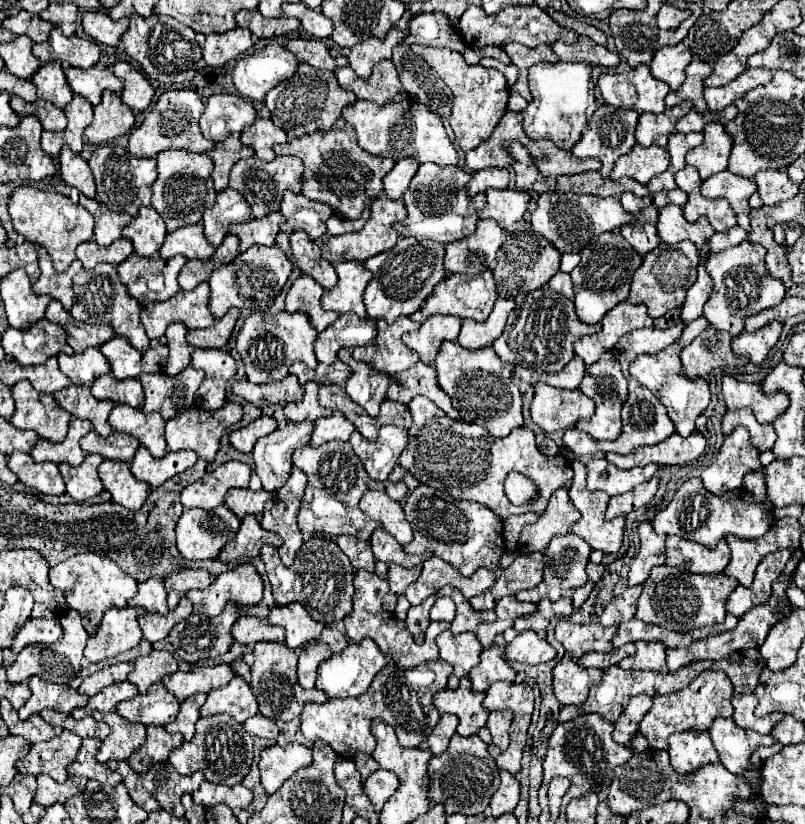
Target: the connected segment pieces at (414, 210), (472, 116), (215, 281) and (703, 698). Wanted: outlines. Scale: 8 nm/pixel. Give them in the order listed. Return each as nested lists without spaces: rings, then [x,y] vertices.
[[[433,162],[419,164],[417,174],[413,176],[407,192],[403,194],[403,202],[407,208],[407,218],[403,226],[409,230],[409,236],[429,238],[435,242],[455,242],[461,240],[475,230],[477,206],[475,200],[467,194],[465,184],[471,180],[471,174],[461,170],[459,166],[437,166]]]
[[[413,44],[411,50],[415,54],[419,54],[441,76],[441,80],[451,88],[451,92],[455,96],[449,122],[455,132],[459,148],[463,152],[475,148],[483,138],[487,138],[493,132],[495,124],[501,120],[501,116],[507,110],[509,86],[507,86],[503,72],[499,72],[495,68],[485,68],[481,64],[469,66],[469,64],[465,64],[465,60],[459,52],[453,52],[447,48],[427,48],[427,46]]]
[[[251,246],[247,252],[239,254],[233,262],[211,272],[209,278],[211,292],[207,306],[215,318],[221,318],[229,308],[265,312],[279,296],[289,274],[291,274],[291,262],[279,250],[279,246]]]
[[[705,670],[687,688],[679,690],[677,694],[653,698],[653,708],[641,720],[639,732],[647,738],[649,748],[667,750],[671,734],[687,732],[687,730],[705,732],[705,730],[709,730],[709,726],[713,724],[715,718],[731,718],[731,714],[733,714],[731,696],[733,696],[733,686],[731,686],[727,674]]]

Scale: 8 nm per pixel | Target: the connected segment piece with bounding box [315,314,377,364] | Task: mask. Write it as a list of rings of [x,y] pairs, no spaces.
[[[341,314],[317,336],[315,356],[321,364],[333,364],[341,348],[367,346],[373,342],[375,334],[377,330],[371,322],[357,318],[357,314]]]

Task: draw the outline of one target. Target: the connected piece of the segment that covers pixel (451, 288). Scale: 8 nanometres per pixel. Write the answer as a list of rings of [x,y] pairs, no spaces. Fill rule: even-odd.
[[[485,270],[477,276],[467,276],[467,274],[451,274],[447,276],[443,282],[439,282],[433,290],[433,294],[425,300],[425,304],[421,306],[419,312],[411,314],[411,318],[415,322],[423,322],[425,318],[433,316],[433,314],[453,314],[459,318],[473,318],[473,320],[485,320],[491,314],[491,298],[493,304],[497,300],[497,290],[495,290],[495,282],[493,282],[493,274],[491,270]]]

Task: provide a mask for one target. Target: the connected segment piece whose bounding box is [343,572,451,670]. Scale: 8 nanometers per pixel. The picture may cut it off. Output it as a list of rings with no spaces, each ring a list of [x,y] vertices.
[[[355,572],[355,578],[353,578],[353,586],[355,586],[355,594],[353,594],[353,612],[343,620],[345,622],[345,630],[347,630],[347,638],[351,642],[361,642],[363,638],[371,638],[377,642],[379,650],[387,656],[393,658],[393,662],[407,670],[407,668],[415,668],[423,662],[429,662],[429,660],[439,660],[439,648],[435,644],[435,638],[439,636],[443,631],[451,628],[451,622],[447,621],[431,621],[429,628],[427,628],[427,638],[423,644],[415,644],[413,636],[407,632],[405,624],[391,612],[383,610],[381,606],[381,600],[383,596],[387,594],[389,590],[389,584],[387,580],[381,580],[377,578],[375,574],[365,574],[365,572]]]

